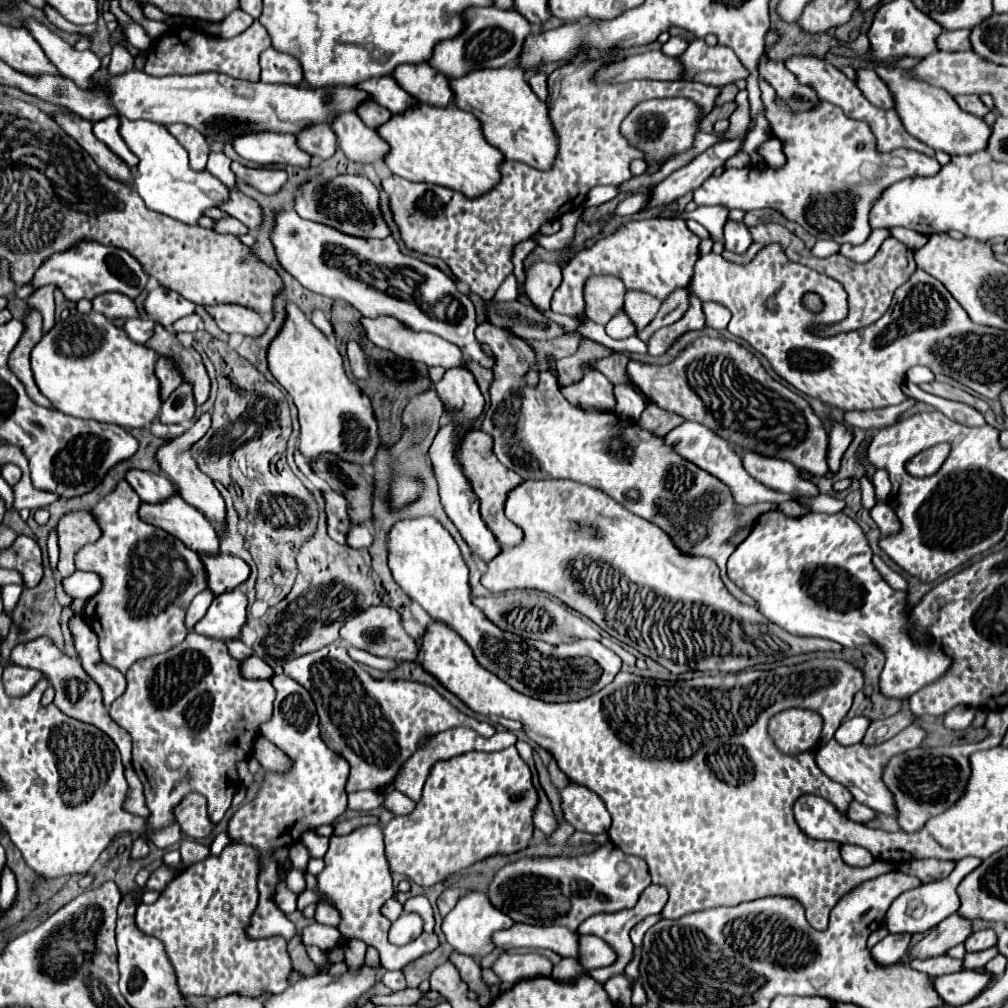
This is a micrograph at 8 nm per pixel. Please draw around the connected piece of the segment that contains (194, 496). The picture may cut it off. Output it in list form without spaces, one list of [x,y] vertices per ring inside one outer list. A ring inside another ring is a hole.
[[[209,413],[203,414],[196,423],[181,436],[167,441],[165,445],[161,445],[161,447],[157,449],[157,453],[155,453],[155,457],[157,457],[159,467],[161,467],[161,469],[169,475],[169,479],[173,481],[173,485],[177,485],[177,493],[179,493],[187,503],[191,503],[193,507],[197,507],[205,517],[209,517],[209,519],[215,517],[215,519],[223,525],[223,523],[225,523],[225,503],[223,503],[223,497],[221,497],[221,493],[217,491],[217,487],[213,485],[211,477],[205,475],[205,473],[199,469],[197,461],[195,461],[193,455],[191,455],[191,447],[207,433],[209,423],[211,423],[211,415],[209,415]]]

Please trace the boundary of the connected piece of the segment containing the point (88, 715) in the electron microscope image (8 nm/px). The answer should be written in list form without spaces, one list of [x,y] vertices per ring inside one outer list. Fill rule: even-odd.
[[[39,637],[33,641],[29,641],[24,644],[19,644],[14,648],[14,654],[11,654],[11,662],[14,664],[26,667],[29,669],[37,669],[41,671],[43,675],[49,677],[53,689],[55,689],[55,699],[53,703],[69,717],[77,719],[77,721],[83,721],[83,723],[89,723],[89,725],[95,725],[97,729],[101,729],[103,733],[107,733],[121,754],[122,763],[124,767],[127,767],[127,763],[131,763],[132,757],[132,738],[125,729],[121,729],[107,713],[107,709],[103,707],[103,695],[101,695],[101,689],[99,685],[85,673],[85,669],[71,657],[67,657],[65,653],[61,653],[53,641],[49,637]],[[35,649],[37,649],[37,655],[35,655]],[[73,689],[73,691],[71,691]]]

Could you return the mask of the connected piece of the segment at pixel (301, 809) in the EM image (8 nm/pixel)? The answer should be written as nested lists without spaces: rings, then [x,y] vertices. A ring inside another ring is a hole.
[[[273,675],[271,683],[277,691],[277,697],[273,717],[271,721],[261,725],[261,735],[291,759],[291,769],[287,773],[265,773],[255,799],[241,805],[229,819],[227,835],[231,843],[245,843],[261,853],[259,865],[263,865],[263,869],[259,873],[259,907],[255,909],[251,925],[247,927],[247,935],[283,935],[285,939],[291,939],[295,935],[295,927],[273,901],[275,885],[279,881],[279,877],[275,875],[275,851],[297,843],[305,831],[317,829],[321,827],[321,823],[333,825],[335,819],[345,813],[345,781],[349,777],[349,763],[321,741],[319,717],[315,713],[315,703],[309,691],[287,675]]]

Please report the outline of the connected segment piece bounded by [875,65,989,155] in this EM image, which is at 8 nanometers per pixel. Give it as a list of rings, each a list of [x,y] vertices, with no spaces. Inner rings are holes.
[[[877,67],[877,75],[887,83],[895,111],[909,135],[919,139],[921,143],[933,147],[935,151],[945,151],[949,155],[971,155],[975,151],[985,151],[989,141],[989,125],[971,113],[963,113],[953,97],[943,89],[937,89],[925,81],[917,81],[909,69],[901,67]]]

